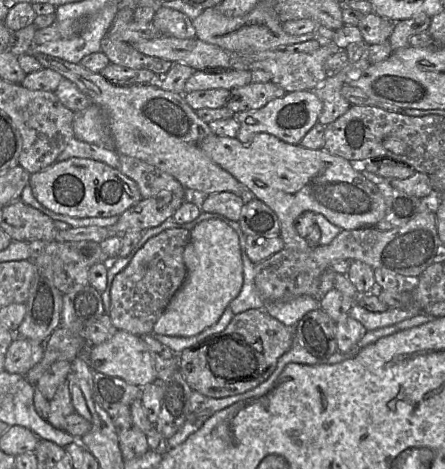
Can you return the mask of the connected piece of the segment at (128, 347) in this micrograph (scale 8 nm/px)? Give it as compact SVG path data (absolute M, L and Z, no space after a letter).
M117 330L107 341L91 346L88 364L95 371L119 377L126 383L140 388L154 383L158 378L154 358L142 338L124 330Z

